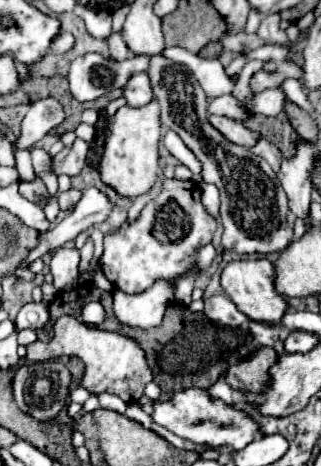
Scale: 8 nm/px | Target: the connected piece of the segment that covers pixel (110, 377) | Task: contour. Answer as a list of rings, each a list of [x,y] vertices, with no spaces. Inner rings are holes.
[[[62,315],[56,321],[54,337],[48,343],[34,341],[32,345],[26,347],[26,359],[30,363],[50,361],[62,355],[76,355],[82,361],[88,361],[84,377],[82,377],[82,387],[86,387],[90,393],[96,393],[96,395],[102,391],[108,391],[108,393],[122,397],[126,403],[132,403],[144,395],[146,383],[152,381],[144,351],[142,347],[138,347],[138,343],[134,343],[134,339],[114,333],[114,331],[100,331],[96,327],[84,325],[76,317],[70,317],[70,315]]]

